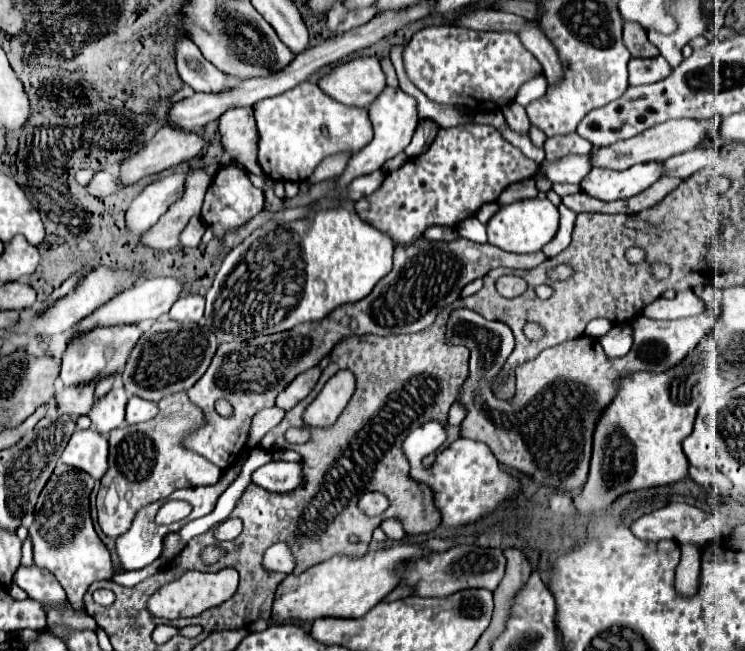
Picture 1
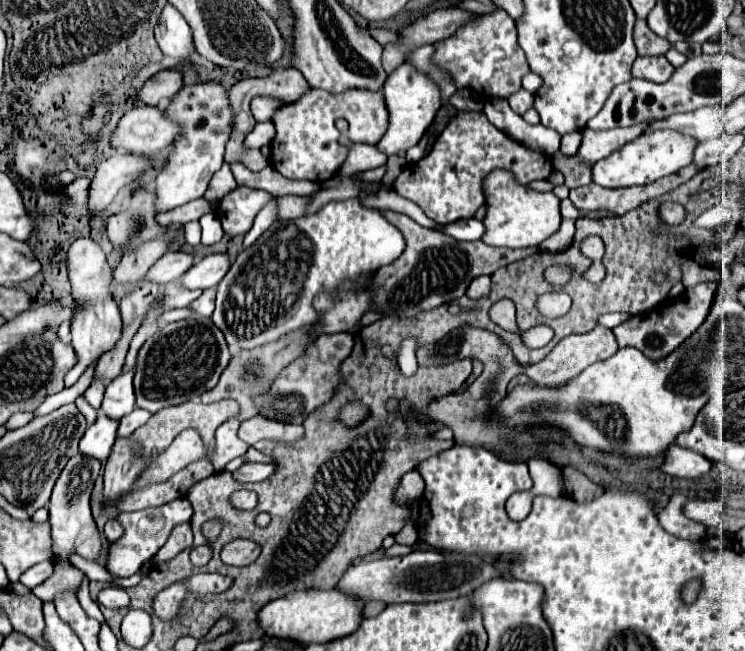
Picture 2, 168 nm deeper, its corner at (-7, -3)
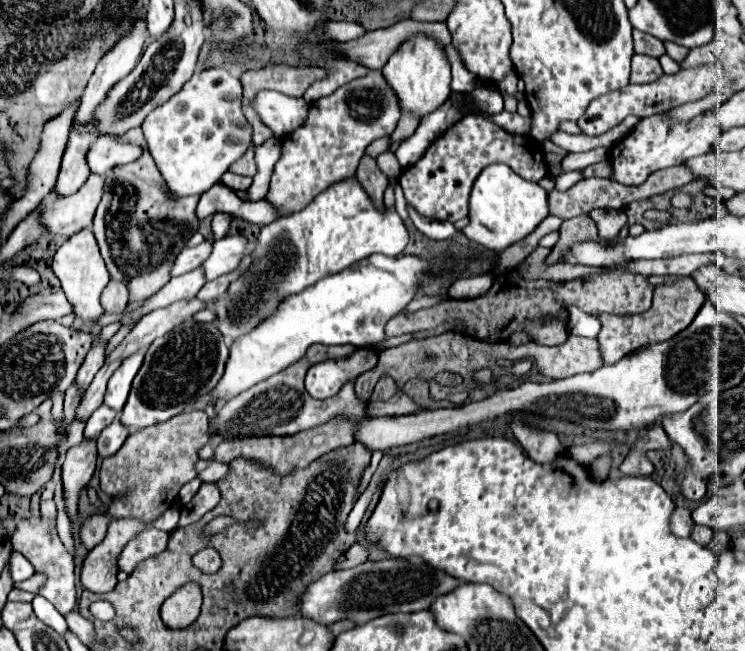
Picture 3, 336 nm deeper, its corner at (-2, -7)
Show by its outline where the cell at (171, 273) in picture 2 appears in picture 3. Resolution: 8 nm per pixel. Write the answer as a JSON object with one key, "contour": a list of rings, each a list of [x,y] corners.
{"contour":[[[202,241],[202,243],[196,245],[196,247],[186,247],[186,249],[176,257],[176,261],[174,261],[172,269],[170,269],[170,275],[172,275],[172,277],[178,277],[178,275],[184,275],[184,273],[188,273],[188,271],[200,267],[200,265],[208,259],[210,251],[212,251],[212,243],[210,243],[210,241]]]}

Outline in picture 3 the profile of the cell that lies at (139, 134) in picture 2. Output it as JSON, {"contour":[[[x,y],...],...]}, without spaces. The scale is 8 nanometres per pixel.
{"contour":[[[100,135],[100,139],[90,147],[86,159],[92,173],[104,175],[112,167],[132,163],[144,153],[144,147],[136,143],[124,143],[116,135]]]}

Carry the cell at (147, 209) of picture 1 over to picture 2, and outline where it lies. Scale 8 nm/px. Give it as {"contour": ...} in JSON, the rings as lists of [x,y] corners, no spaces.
{"contour":[[[215,79],[205,81],[205,83],[185,85],[183,89],[179,89],[177,95],[173,95],[169,105],[165,107],[165,117],[171,119],[173,123],[177,123],[181,127],[181,133],[175,137],[171,151],[167,155],[167,163],[159,171],[157,181],[155,181],[155,195],[157,195],[157,211],[159,213],[171,211],[179,205],[185,205],[193,199],[203,197],[213,173],[219,171],[223,165],[223,151],[225,151],[225,145],[227,145],[227,141],[231,137],[231,129],[233,129],[233,111],[231,111],[231,103],[229,103],[229,93],[227,93],[225,85]]]}

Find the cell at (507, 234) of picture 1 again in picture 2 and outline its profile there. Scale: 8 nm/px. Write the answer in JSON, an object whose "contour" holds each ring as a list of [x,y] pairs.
{"contour":[[[495,169],[493,175],[483,179],[483,193],[487,213],[483,219],[485,233],[481,237],[483,243],[493,247],[535,247],[543,243],[549,235],[559,229],[561,213],[559,213],[559,199],[553,193],[539,193],[529,189],[527,185],[519,185],[515,175],[507,169]]]}

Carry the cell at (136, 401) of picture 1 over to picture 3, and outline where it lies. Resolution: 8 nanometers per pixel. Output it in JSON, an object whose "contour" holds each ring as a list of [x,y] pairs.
{"contour":[[[114,419],[114,423],[108,425],[100,433],[100,439],[98,439],[98,455],[100,457],[114,455],[122,447],[122,443],[126,441],[128,435],[130,435],[130,427],[124,427],[120,423],[120,419]]]}

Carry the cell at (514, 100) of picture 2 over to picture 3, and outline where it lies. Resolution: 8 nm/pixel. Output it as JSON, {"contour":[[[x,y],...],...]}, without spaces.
{"contour":[[[508,75],[508,77],[500,83],[500,93],[502,93],[502,95],[512,95],[512,97],[520,99],[520,93],[518,93],[518,87],[516,87],[516,81],[518,81],[516,75]]]}

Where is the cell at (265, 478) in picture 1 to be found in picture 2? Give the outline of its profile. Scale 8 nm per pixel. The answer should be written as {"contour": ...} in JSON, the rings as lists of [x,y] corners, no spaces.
{"contour":[[[243,463],[237,471],[233,471],[233,479],[239,483],[255,483],[267,479],[273,471],[275,467],[267,463]]]}

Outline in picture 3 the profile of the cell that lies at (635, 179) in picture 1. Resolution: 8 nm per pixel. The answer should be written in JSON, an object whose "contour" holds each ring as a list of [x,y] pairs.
{"contour":[[[710,111],[694,117],[688,123],[670,123],[660,115],[646,117],[638,121],[638,125],[622,141],[614,143],[608,149],[608,159],[612,165],[612,181],[622,185],[640,185],[654,171],[682,165],[696,155],[710,153],[716,145],[718,135],[720,135],[720,127]]]}

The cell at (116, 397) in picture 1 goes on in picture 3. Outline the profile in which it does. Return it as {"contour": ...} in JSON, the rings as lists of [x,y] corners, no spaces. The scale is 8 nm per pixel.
{"contour":[[[144,351],[134,353],[132,357],[128,357],[120,365],[120,369],[108,381],[108,389],[106,389],[106,395],[104,395],[104,403],[108,403],[108,407],[112,407],[116,413],[120,413],[124,409],[124,403],[126,403],[128,393],[130,393],[132,379],[134,379],[134,375],[140,369],[142,359],[144,359]]]}

